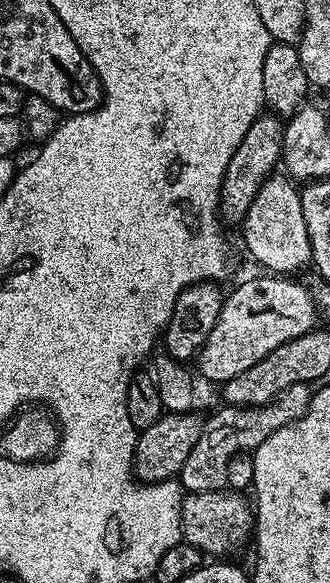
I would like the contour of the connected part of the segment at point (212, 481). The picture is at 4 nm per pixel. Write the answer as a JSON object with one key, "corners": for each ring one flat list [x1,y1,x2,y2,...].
{"corners":[[293,385,263,405,221,407,213,418,204,422,199,443,191,447,191,455,187,455,187,463,183,463,179,474,182,490,190,493,215,493,224,490,229,481,229,460,244,449,256,449,259,443,263,443,263,439,275,435,275,431,302,417,313,395,314,390,309,385]]}

